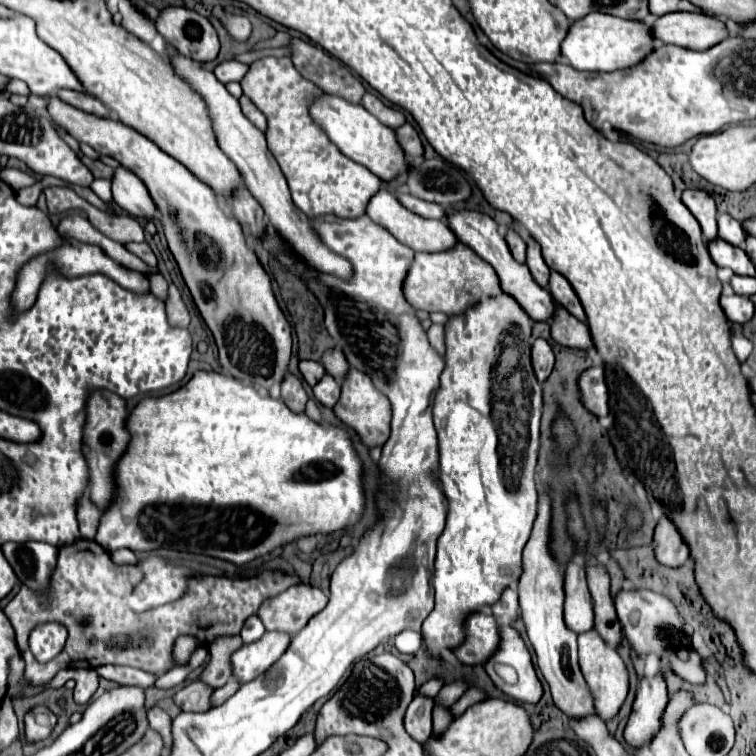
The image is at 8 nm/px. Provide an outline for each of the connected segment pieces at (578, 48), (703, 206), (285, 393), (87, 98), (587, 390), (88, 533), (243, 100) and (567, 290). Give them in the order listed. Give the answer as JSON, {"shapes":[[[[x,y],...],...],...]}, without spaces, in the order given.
{"shapes":[[[[588,13],[586,17],[574,21],[562,41],[562,59],[578,71],[618,71],[642,61],[652,49],[650,29],[640,21],[616,19],[602,13]]],[[[686,189],[682,193],[684,205],[690,209],[690,213],[698,219],[702,227],[702,235],[708,241],[714,241],[718,237],[718,225],[716,225],[716,203],[706,191],[698,189]]],[[[288,371],[286,377],[284,377],[284,381],[282,381],[282,401],[292,411],[304,411],[306,399],[308,399],[308,395],[306,395],[306,391],[302,387],[302,381]]],[[[62,89],[62,91],[56,93],[56,97],[62,99],[64,103],[76,107],[76,109],[86,111],[86,113],[92,113],[92,115],[98,115],[98,117],[106,117],[108,115],[108,107],[102,101],[98,101],[96,97],[92,97],[92,95],[70,91],[70,89]]],[[[590,367],[580,375],[582,403],[596,417],[608,415],[608,387],[604,383],[604,367]]],[[[88,495],[82,497],[82,505],[78,507],[78,523],[80,523],[80,535],[86,539],[94,539],[98,525],[100,525],[102,513],[96,511],[96,507],[90,503]]],[[[240,97],[240,105],[242,105],[242,113],[262,131],[262,133],[266,133],[266,129],[268,129],[268,123],[266,123],[266,117],[256,109],[256,105],[248,99],[248,97]]],[[[552,271],[552,275],[550,275],[550,293],[552,293],[554,301],[556,301],[558,305],[562,305],[570,315],[578,317],[580,321],[586,321],[582,303],[580,303],[580,299],[578,299],[578,295],[574,293],[572,285],[566,281],[566,277],[562,277],[562,275],[556,273],[556,271]]]]}

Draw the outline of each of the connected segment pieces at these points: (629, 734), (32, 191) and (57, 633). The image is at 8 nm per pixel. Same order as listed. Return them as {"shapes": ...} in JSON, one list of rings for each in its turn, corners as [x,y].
{"shapes":[[[[662,673],[642,679],[634,699],[630,719],[624,729],[624,739],[630,747],[646,747],[662,729],[662,713],[668,705],[668,691]]],[[[40,185],[24,187],[24,189],[20,189],[20,191],[16,193],[16,199],[18,199],[22,205],[36,205],[40,191],[42,191],[42,187],[40,187]]],[[[50,623],[50,627],[44,627],[44,663],[54,659],[66,643],[66,627],[60,623]]]]}

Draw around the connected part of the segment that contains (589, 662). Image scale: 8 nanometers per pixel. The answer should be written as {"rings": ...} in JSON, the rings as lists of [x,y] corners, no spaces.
{"rings":[[[594,629],[590,633],[578,635],[578,655],[580,655],[582,675],[590,687],[592,697],[594,697],[596,713],[602,721],[608,723],[618,715],[618,711],[628,695],[628,671],[626,671],[620,655]]]}

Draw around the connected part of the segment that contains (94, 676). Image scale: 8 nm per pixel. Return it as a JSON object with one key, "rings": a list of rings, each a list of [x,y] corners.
{"rings":[[[74,669],[74,701],[76,703],[88,703],[94,691],[98,689],[98,673],[90,669]]]}

